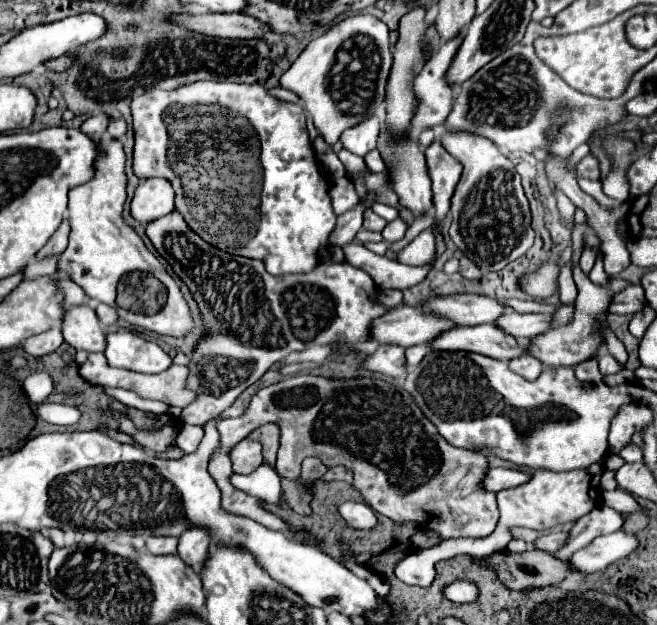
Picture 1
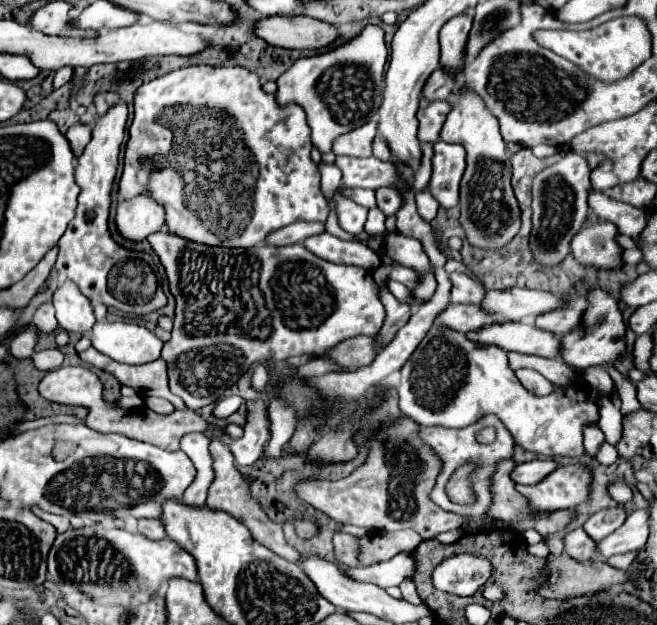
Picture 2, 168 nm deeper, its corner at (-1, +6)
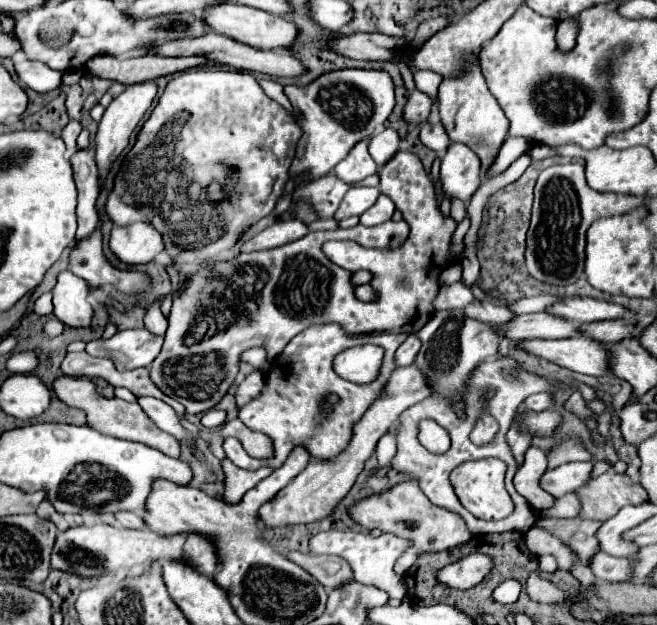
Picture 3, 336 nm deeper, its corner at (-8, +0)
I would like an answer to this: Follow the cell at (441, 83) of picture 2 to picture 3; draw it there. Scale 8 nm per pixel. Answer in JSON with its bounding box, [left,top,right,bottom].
[403,90,437,124]

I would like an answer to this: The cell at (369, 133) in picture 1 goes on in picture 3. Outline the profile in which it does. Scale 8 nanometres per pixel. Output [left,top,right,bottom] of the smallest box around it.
[333,140,377,184]

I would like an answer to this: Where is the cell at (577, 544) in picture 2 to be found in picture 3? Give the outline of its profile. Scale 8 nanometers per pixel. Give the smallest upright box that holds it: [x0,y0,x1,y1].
[589,550,631,582]

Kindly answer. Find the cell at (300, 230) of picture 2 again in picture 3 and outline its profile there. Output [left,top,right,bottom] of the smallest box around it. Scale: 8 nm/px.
[243,220,309,252]

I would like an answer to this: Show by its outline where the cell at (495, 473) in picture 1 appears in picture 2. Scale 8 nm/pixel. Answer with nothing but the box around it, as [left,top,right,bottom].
[512,460,560,484]

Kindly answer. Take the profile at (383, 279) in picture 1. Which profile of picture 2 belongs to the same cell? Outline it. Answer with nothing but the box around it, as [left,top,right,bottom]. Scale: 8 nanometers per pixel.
[430,142,466,208]

